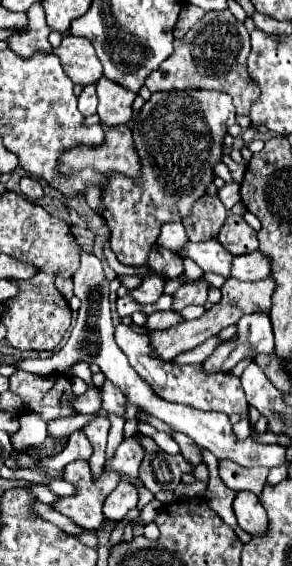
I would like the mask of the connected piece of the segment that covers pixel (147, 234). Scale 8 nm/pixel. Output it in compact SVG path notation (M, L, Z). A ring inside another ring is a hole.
M187 89L187 91L159 91L153 93L139 115L135 117L133 137L139 157L143 159L143 177L139 183L127 181L127 177L119 177L111 173L111 181L107 191L103 193L103 219L111 229L111 251L123 265L139 267L147 263L149 251L155 247L161 225L165 221L181 221L187 217L187 209L195 203L195 199L203 197L205 185L213 181L213 165L221 161L221 147L227 127L235 123L235 105L231 97L223 91L213 89Z

